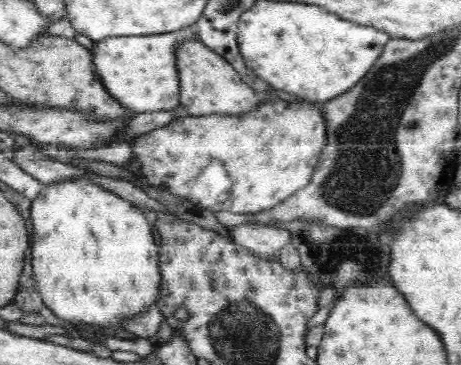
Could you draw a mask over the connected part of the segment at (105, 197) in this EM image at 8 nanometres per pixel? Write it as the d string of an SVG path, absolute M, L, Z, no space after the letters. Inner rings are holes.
M85 174L83 177L69 177L68 179L47 184L43 191L35 199L32 199L30 216L33 223L33 248L32 248L32 279L35 287L40 293L44 305L49 307L57 317L70 323L83 323L99 325L113 329L121 328L120 323L127 318L132 318L144 312L150 305L158 300L160 294L160 269L159 256L157 255L157 237L153 237L153 225L146 218L145 211L142 211L136 204L131 203L125 197L119 196L110 188L104 188L96 182L96 178Z

